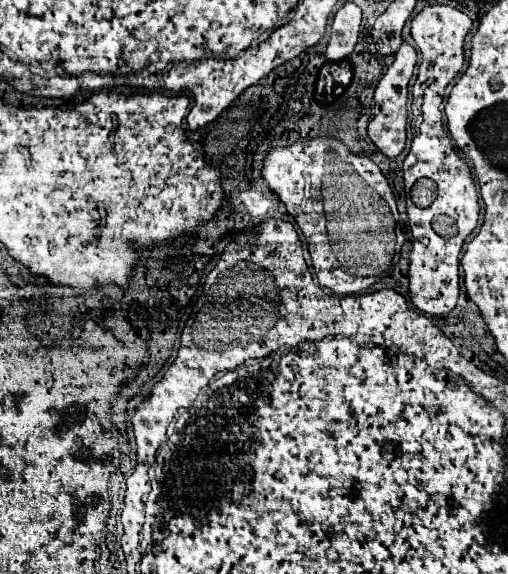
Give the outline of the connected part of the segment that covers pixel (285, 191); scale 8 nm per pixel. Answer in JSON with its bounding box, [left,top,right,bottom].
[262,139,399,295]

